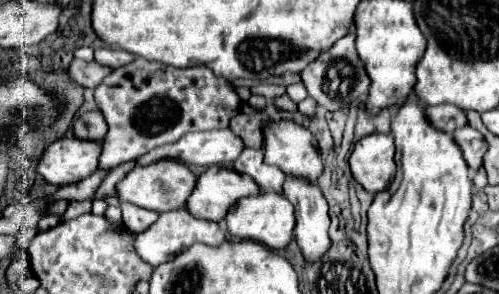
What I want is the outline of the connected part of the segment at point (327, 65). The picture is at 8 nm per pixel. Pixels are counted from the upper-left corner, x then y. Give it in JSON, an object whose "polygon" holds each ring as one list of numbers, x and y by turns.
{"polygon":[[345,36,345,38,337,40,337,44,333,44,333,48,329,48,329,52,325,52,325,56,319,56,313,64,309,64,309,68,305,68,305,72,301,72,301,78,305,82,309,96,315,98,315,102,321,108,331,110,331,112,345,108,353,100,365,98,367,90,369,90,369,82,371,82,361,58,357,56,355,36]]}

